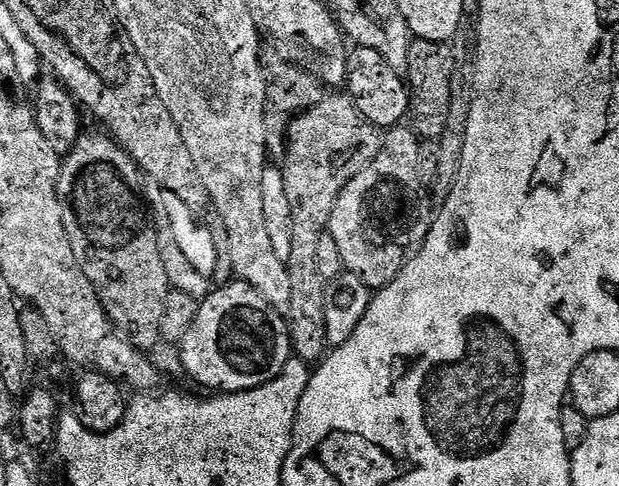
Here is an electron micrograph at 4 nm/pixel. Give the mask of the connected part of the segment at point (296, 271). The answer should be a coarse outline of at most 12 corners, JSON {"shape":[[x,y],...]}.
{"shape":[[346,94],[300,110],[281,164],[291,350],[328,350],[315,262],[331,203],[379,152]]}

